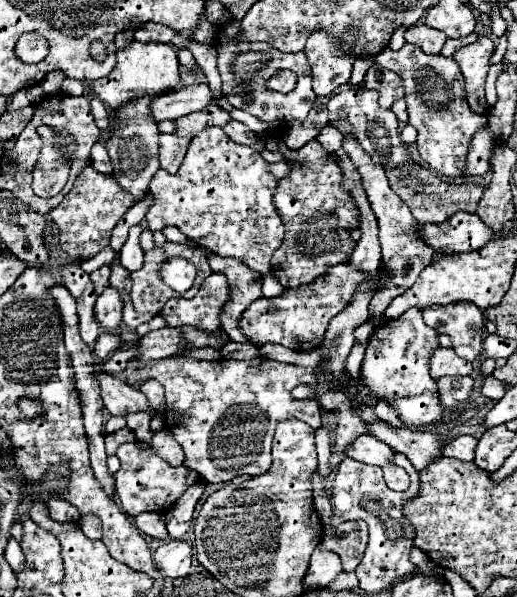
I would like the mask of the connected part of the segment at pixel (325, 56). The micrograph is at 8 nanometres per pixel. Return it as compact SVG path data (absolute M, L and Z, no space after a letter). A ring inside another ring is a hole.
M315 31L305 45L307 59L313 69L313 91L315 95L329 95L335 87L349 83L353 57L345 59L345 55L337 55L333 51L333 43L329 43L329 35L325 31Z

